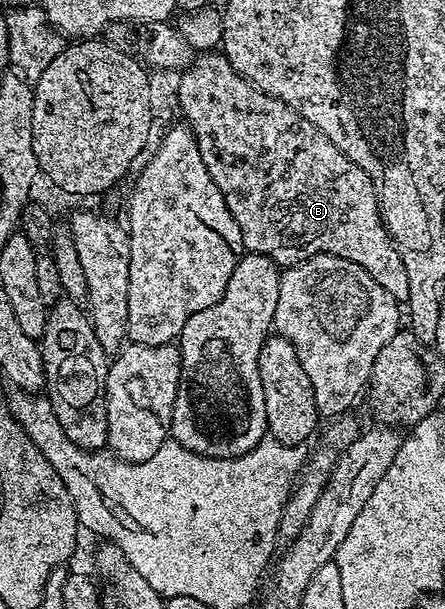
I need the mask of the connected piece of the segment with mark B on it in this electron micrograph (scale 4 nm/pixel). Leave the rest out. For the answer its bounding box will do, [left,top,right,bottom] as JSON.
[177,53,408,304]

